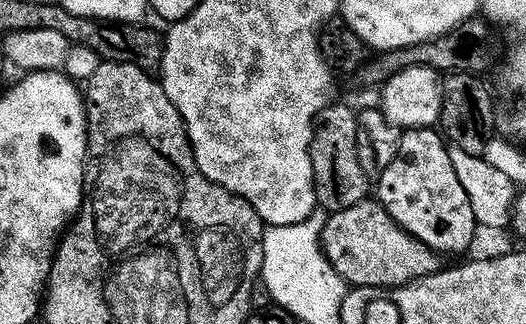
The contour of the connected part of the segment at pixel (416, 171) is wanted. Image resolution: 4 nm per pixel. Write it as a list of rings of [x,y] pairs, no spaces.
[[[410,127],[402,130],[397,156],[391,161],[391,165],[387,165],[387,169],[383,169],[381,175],[376,176],[375,199],[407,234],[413,235],[442,256],[457,255],[460,251],[467,250],[477,231],[479,232],[471,201],[467,201],[467,193],[463,193],[463,185],[459,185],[459,177],[455,177],[446,140],[440,130],[433,127]]]

